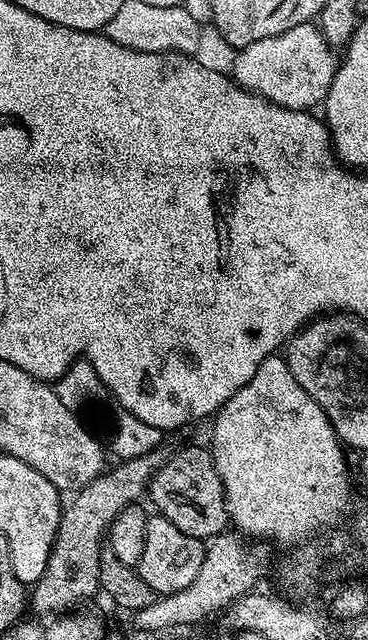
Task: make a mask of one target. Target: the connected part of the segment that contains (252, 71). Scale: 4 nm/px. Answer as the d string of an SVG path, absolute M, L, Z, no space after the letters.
M315 23L299 24L282 34L274 34L270 38L262 38L258 42L250 42L250 46L239 49L232 60L230 75L241 88L255 92L257 96L266 98L280 108L298 108L312 110L323 105L328 87L334 82L334 74L338 67L338 56L334 48L324 40L323 34Z

